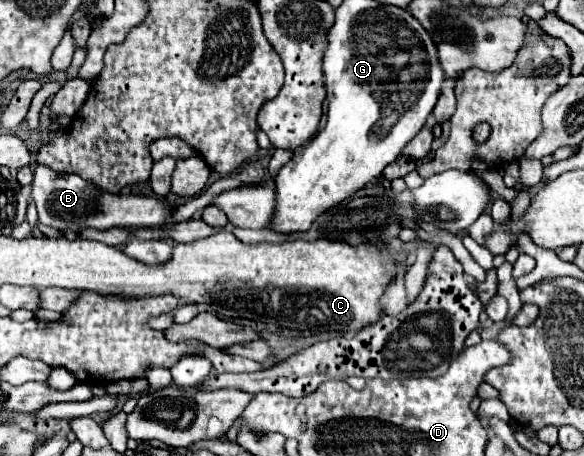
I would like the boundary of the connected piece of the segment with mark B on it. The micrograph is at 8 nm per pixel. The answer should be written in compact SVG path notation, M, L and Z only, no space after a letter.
M37 165L33 171L31 197L35 199L39 221L43 225L55 229L71 229L75 233L81 231L83 227L95 227L95 229L161 227L167 219L167 205L159 203L153 197L109 195L105 191L99 191L93 183L87 183L79 175L59 175L43 165Z

